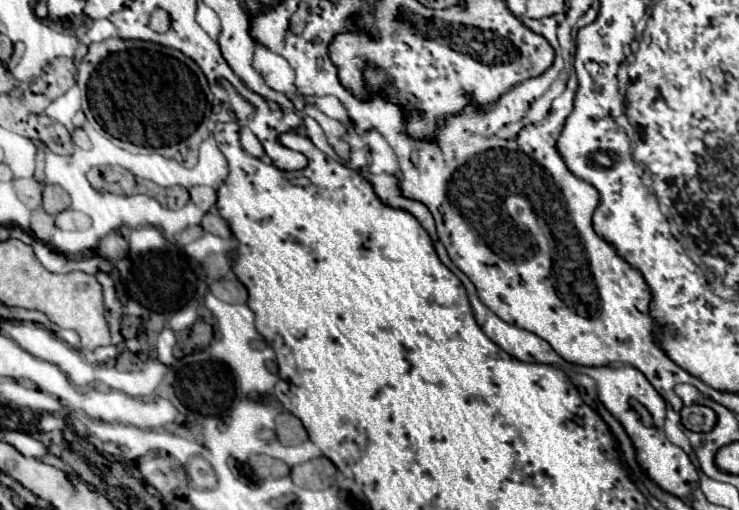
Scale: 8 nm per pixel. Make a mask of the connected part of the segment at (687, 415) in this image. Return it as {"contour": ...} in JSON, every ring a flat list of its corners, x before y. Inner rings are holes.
{"contour":[[691,404,681,408,681,424,691,432,709,432,717,422,717,416,711,408,701,404]]}

